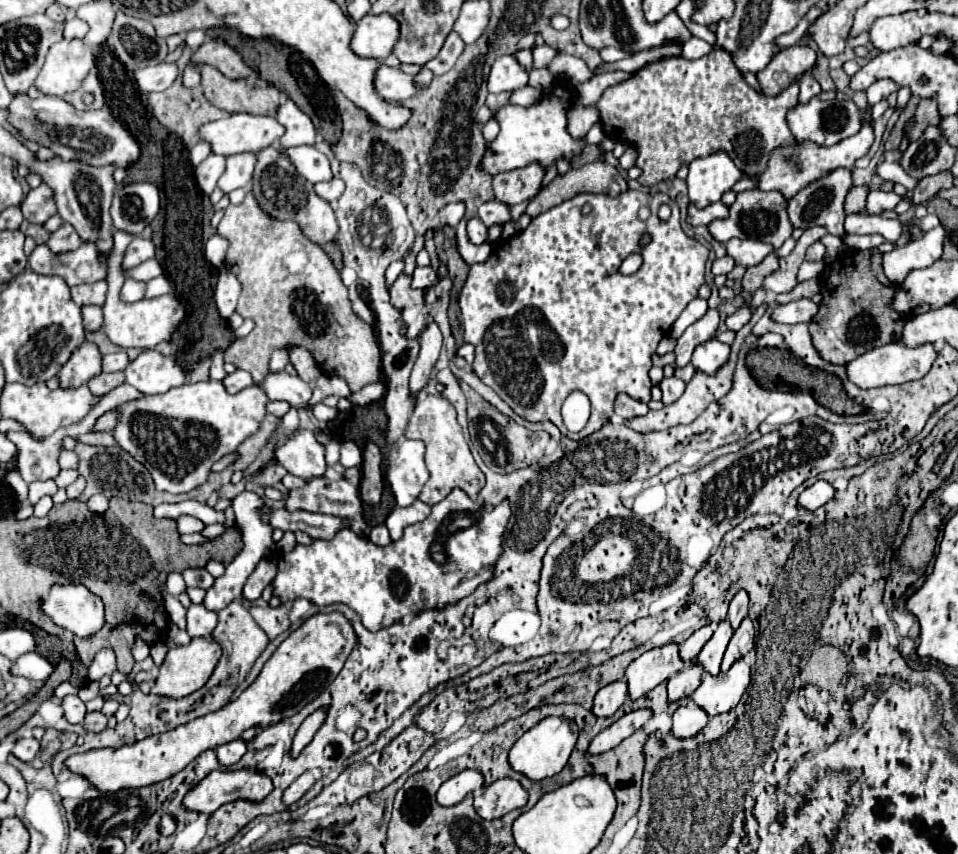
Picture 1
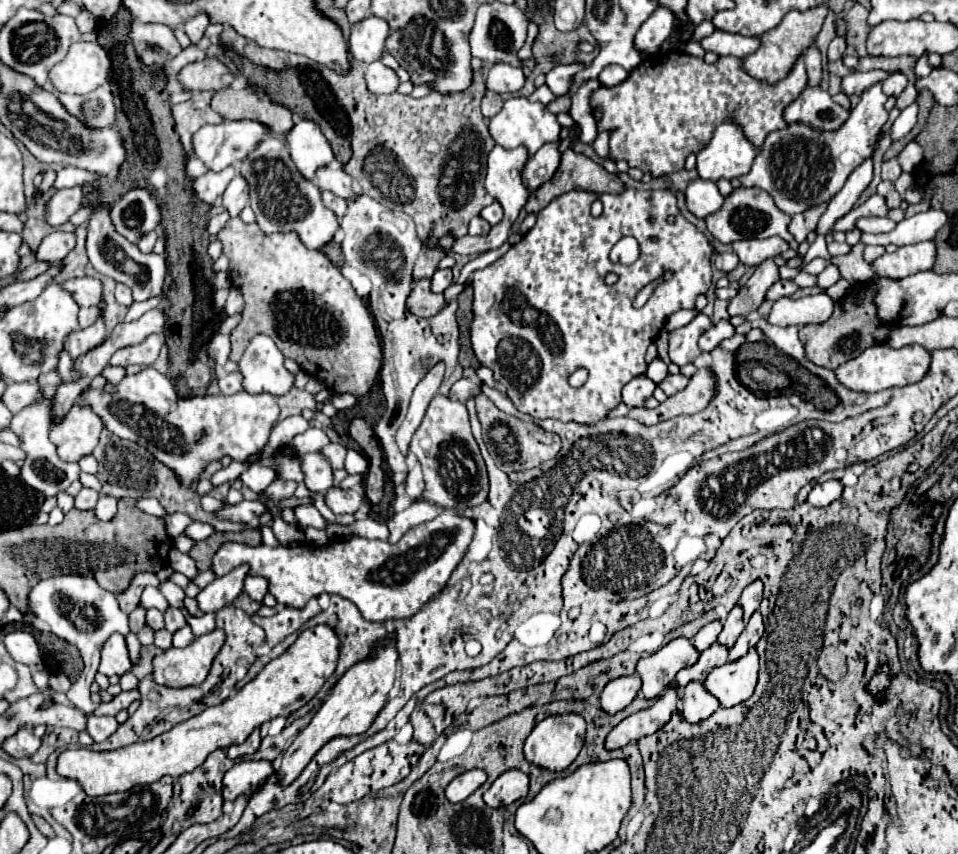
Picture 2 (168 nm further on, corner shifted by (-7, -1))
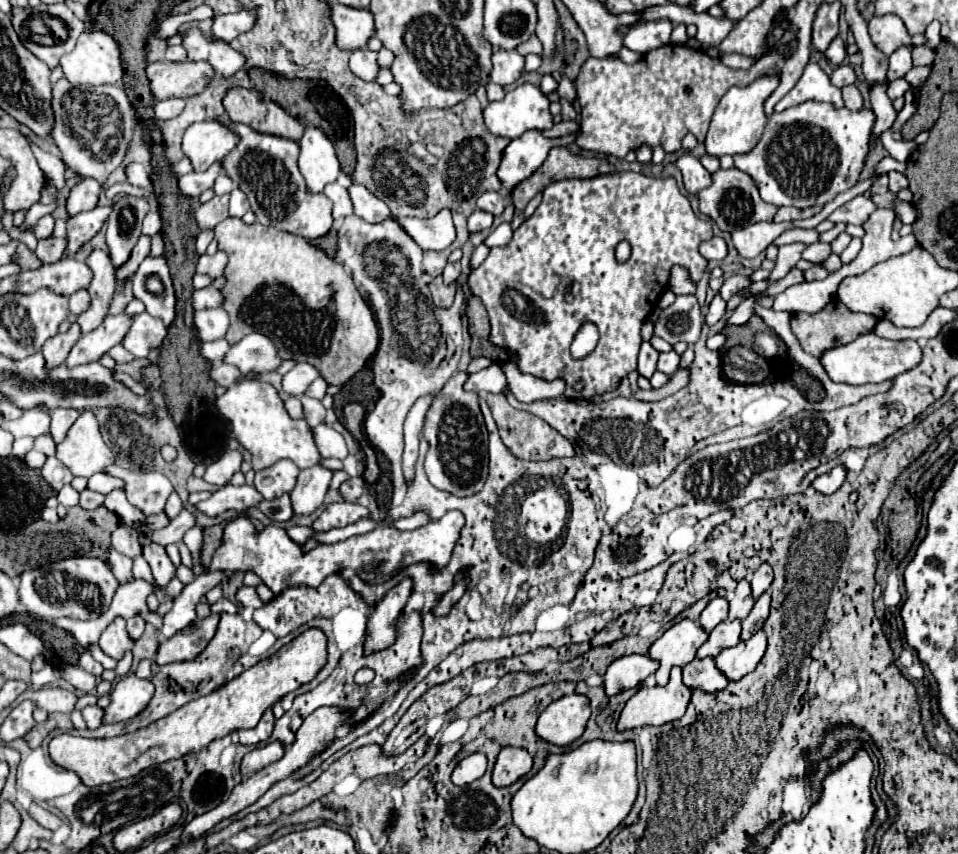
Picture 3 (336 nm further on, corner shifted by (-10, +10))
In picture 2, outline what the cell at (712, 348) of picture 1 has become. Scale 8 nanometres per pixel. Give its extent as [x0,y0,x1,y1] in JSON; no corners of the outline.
[699,319,735,353]

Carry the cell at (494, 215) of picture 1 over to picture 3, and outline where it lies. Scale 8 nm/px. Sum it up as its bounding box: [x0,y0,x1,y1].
[478,192,504,216]

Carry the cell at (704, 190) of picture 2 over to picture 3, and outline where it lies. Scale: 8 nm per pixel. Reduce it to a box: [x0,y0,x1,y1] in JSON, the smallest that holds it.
[676,154,712,196]

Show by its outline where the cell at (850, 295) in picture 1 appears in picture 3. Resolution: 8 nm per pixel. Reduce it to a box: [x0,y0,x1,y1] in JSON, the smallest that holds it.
[792,300,878,358]

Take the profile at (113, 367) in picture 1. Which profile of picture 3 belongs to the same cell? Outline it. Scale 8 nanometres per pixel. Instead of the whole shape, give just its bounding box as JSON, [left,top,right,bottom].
[122,312,166,358]

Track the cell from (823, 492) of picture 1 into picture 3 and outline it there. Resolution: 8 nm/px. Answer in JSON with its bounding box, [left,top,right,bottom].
[812,466,846,496]

